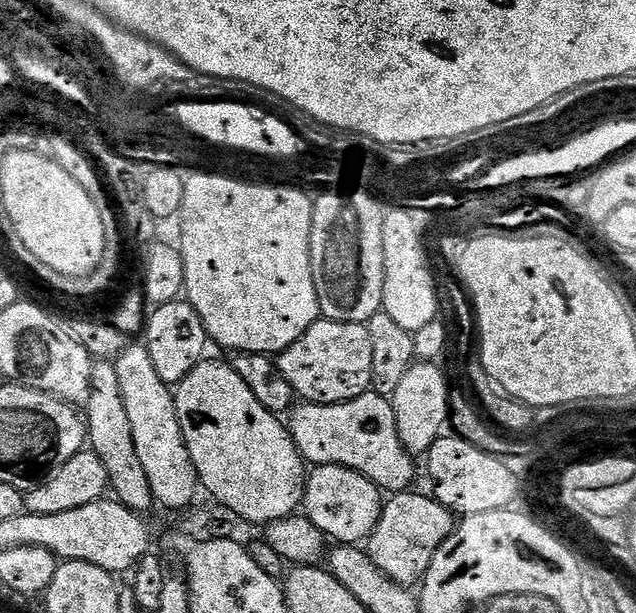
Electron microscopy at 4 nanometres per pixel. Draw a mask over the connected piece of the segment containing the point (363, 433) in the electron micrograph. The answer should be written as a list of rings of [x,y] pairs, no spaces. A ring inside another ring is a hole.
[[[372,389],[346,403],[302,402],[294,406],[287,426],[306,464],[346,467],[367,477],[385,493],[407,491],[414,486],[416,462],[399,441],[392,402]]]

